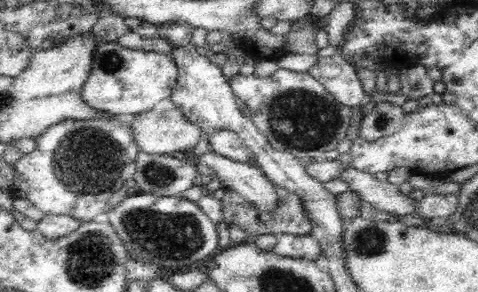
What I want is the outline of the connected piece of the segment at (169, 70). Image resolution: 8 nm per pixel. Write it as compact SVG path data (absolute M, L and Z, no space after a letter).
M102 42L98 50L90 78L82 89L82 98L90 106L108 112L110 117L135 116L152 110L162 99L171 96L179 75L179 68L171 55L107 42Z

